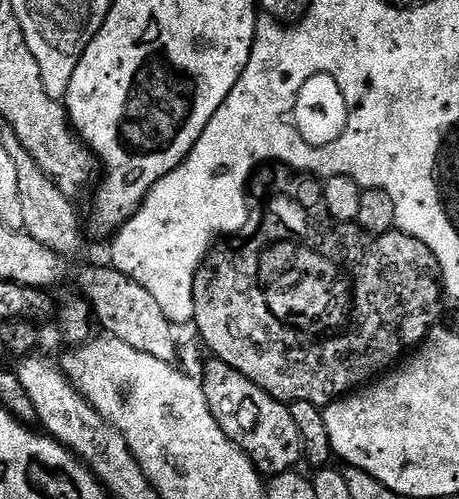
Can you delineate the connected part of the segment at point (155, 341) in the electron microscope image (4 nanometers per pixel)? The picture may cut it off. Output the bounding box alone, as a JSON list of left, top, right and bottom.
[78,265,178,364]

